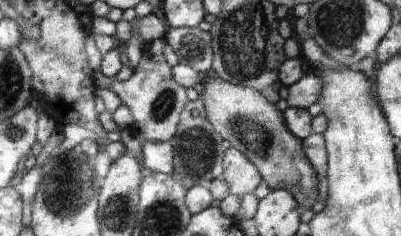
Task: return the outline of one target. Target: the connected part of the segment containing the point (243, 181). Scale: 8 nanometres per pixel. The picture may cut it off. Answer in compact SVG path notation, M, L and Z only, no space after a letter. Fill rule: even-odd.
M230 147L225 154L225 173L223 179L229 186L229 192L237 197L245 197L248 192L260 184L258 168L241 151Z

